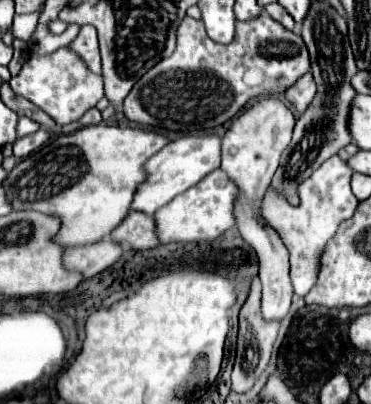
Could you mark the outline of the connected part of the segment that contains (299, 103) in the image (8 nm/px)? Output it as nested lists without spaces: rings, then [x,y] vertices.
[[[306,73],[292,87],[288,87],[286,101],[290,105],[294,105],[298,109],[298,113],[304,113],[304,107],[308,107],[314,93],[316,93],[316,83],[312,79],[312,73]]]

